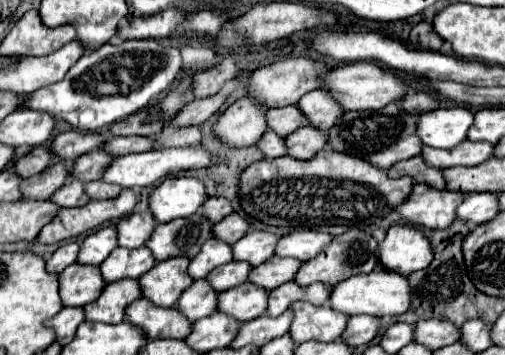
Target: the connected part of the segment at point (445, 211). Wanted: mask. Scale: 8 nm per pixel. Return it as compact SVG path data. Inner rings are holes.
M412 184L408 198L394 208L394 212L414 224L428 230L440 230L456 220L456 206L464 200L464 194L448 190L432 190L424 184Z

